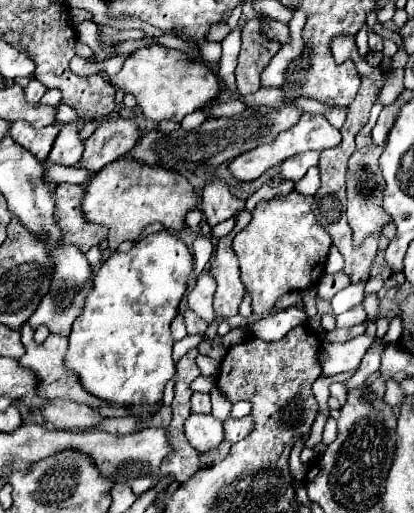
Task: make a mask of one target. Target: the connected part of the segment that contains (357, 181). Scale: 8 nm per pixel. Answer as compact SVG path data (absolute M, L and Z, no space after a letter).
M376 100L370 111L368 124L362 128L362 132L356 136L356 150L350 156L348 162L348 174L346 174L346 215L348 224L354 232L354 244L360 246L364 238L372 234L380 234L382 228L390 222L390 216L382 208L382 198L384 198L384 178L378 166L378 158L382 154L382 146L372 146L370 140L370 130L376 124L383 106L379 100Z

